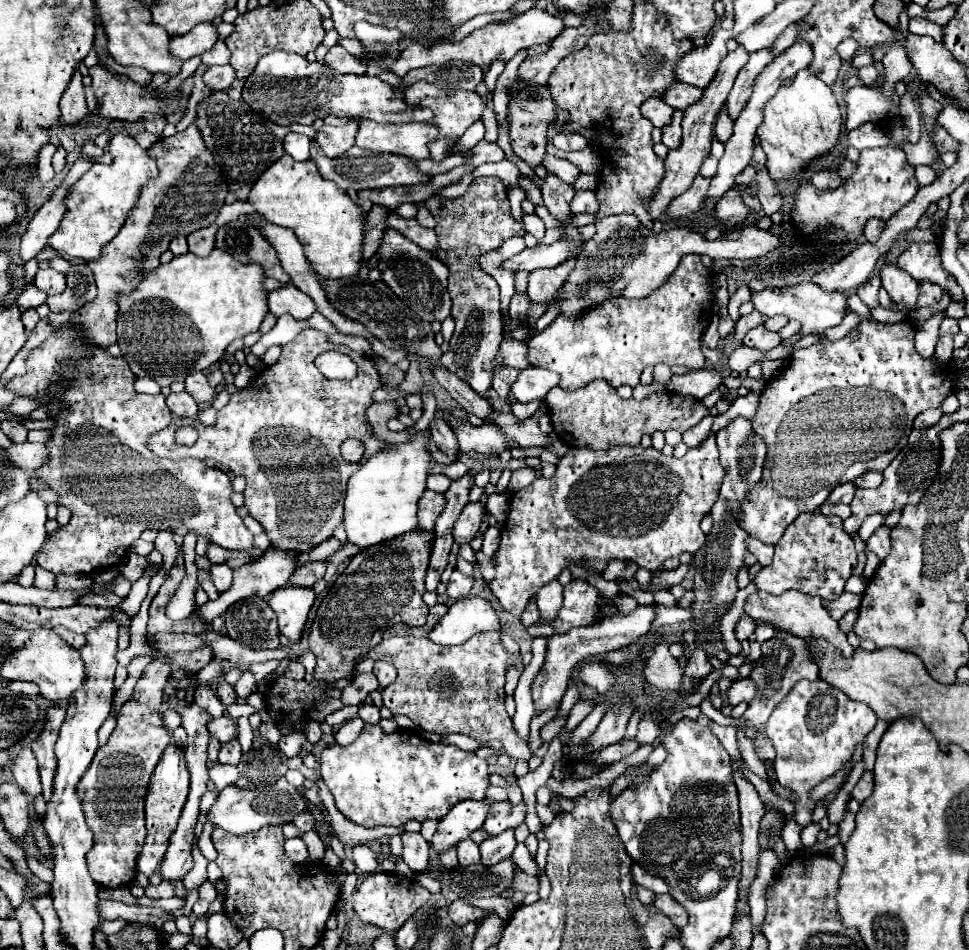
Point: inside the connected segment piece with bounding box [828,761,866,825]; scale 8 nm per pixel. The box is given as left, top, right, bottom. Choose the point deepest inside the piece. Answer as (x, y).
(836, 809)

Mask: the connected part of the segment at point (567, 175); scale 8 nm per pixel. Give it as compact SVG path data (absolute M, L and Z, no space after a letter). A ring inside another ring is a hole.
M546 155L544 161L542 161L542 165L546 167L546 171L554 173L560 181L570 183L570 185L572 185L572 183L576 181L576 177L580 175L580 169L578 169L576 165L572 165L572 163L566 161L566 159L558 159L558 157L554 157L554 155Z

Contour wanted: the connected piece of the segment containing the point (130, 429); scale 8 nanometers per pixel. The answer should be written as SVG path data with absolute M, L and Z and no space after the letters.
M66 327L48 337L30 353L28 373L12 379L10 387L22 397L40 397L46 395L48 387L58 379L72 379L74 383L62 395L58 395L58 399L66 401L66 407L54 417L58 425L52 429L54 435L48 441L50 461L36 471L36 479L48 483L60 495L58 505L66 505L72 511L72 517L66 527L60 527L44 541L40 553L36 555L40 567L56 575L72 575L120 565L128 545L138 539L144 529L170 531L176 535L196 533L206 537L210 543L232 551L250 551L250 547L254 547L254 535L242 523L236 507L230 501L234 491L232 481L224 471L208 467L204 461L192 457L170 461L152 455L148 449L148 439L172 423L172 413L166 407L162 393L140 395L132 389L136 377L122 357L116 359L104 349L80 351L76 331Z

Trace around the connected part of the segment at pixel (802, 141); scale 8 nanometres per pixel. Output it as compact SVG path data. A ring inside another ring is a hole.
M802 69L788 87L780 87L776 95L764 105L764 121L758 127L760 145L768 157L768 173L772 179L788 179L800 173L808 161L828 153L840 135L840 107L834 93L824 81Z

